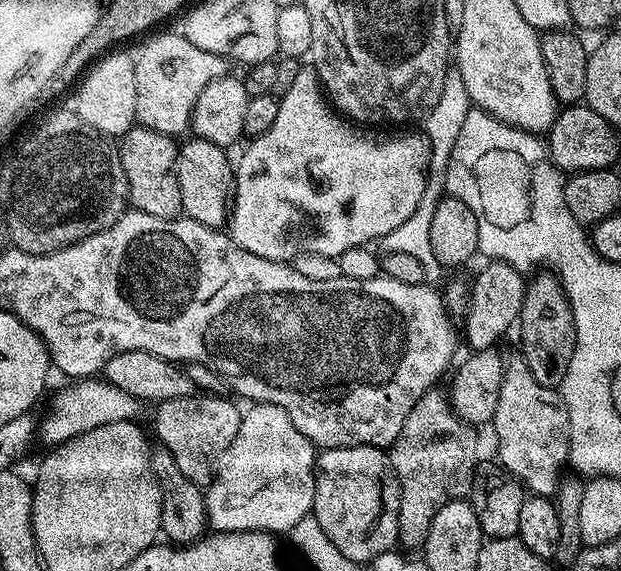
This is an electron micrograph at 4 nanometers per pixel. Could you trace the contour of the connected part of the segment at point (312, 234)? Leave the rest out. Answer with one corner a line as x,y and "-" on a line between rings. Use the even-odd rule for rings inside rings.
307,66
301,72
296,72
292,76
292,81
288,84
284,96
279,97
278,118
266,134
255,137
252,144
240,156
240,164
234,168
234,203
230,208
230,235
232,243
250,250
250,254
258,254
262,258
271,260
283,260
285,262
295,261
298,254
303,252
313,252
314,254
326,254
327,256
338,257
350,247
362,247
371,245
379,241
380,237
390,234
390,230
398,230
414,210
418,210
418,201
422,199
422,190
426,190
426,178
428,177
428,167
430,166
430,154
432,147
428,137
423,131
408,132
405,136
379,136
379,131
368,126
361,126
340,115
332,107
324,90
320,86
320,79
316,77
315,67

